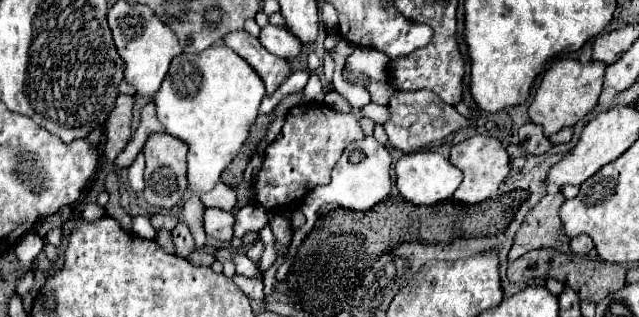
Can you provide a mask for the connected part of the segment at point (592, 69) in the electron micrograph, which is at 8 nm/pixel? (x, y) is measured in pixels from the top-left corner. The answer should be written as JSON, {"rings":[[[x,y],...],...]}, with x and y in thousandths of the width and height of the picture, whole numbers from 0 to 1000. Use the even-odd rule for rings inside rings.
{"rings":[[[901,186],[870,192],[851,230],[848,262],[839,287],[839,306],[826,338],[829,382],[836,382],[839,394],[848,394],[851,420],[858,432],[864,420],[876,413],[879,401],[895,401],[905,375],[911,375],[914,363],[920,363],[933,338],[936,300],[945,268],[945,224],[948,224],[948,205],[933,199],[933,192],[923,192],[923,199],[908,199]]]}

